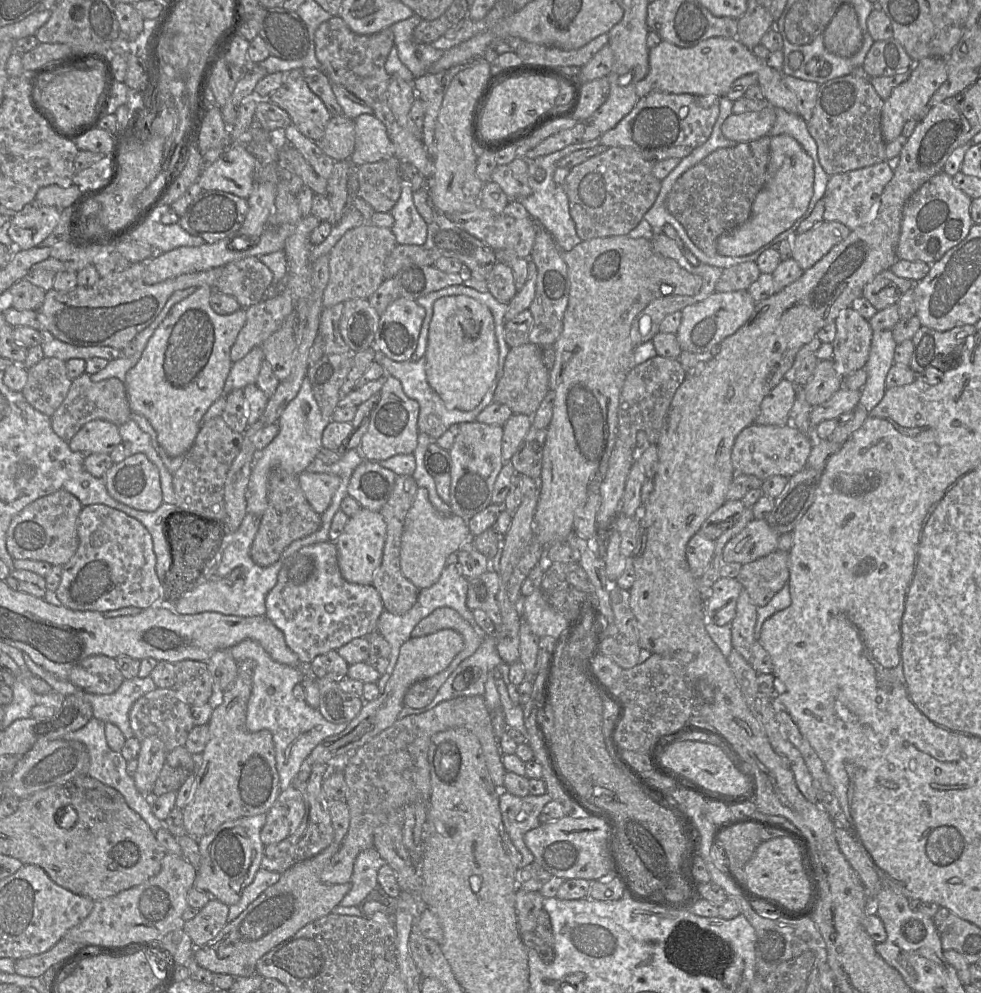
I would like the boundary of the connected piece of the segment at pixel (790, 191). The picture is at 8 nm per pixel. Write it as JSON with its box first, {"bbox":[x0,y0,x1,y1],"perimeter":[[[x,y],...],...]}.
{"bbox":[718,134,814,256],"perimeter":[[[787,134],[771,137],[765,186],[754,200],[749,219],[718,238],[718,254],[723,256],[752,254],[793,226],[809,207],[814,192],[814,178],[813,159],[795,138]]]}

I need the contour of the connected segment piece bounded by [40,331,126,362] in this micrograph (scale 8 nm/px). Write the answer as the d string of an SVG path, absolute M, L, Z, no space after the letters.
M40 331L43 336L41 344L45 357L58 358L64 362L70 359L88 360L92 358L103 358L107 361L126 358L122 350L112 347L76 347L63 343L47 332Z

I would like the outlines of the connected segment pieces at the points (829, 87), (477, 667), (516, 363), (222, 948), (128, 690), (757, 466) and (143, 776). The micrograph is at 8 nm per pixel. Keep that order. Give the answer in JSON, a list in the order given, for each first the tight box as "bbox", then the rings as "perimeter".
[{"bbox":[807,73,886,176],"perimeter":[[[852,73],[819,85],[816,105],[811,119],[807,122],[807,128],[817,143],[819,162],[829,176],[865,168],[886,160],[886,143],[881,131],[883,105],[884,100],[877,94],[870,79]]]},{"bbox":[429,634,504,709],"perimeter":[[[488,634],[476,652],[463,660],[451,673],[429,707],[432,709],[436,703],[460,696],[483,696],[489,672],[501,663],[504,662],[497,651],[496,635]]]},{"bbox":[494,343,549,417],"perimeter":[[[532,343],[513,347],[505,359],[503,375],[494,393],[494,401],[507,405],[515,414],[532,417],[549,392],[549,370],[546,368],[540,346]]]},{"bbox":[193,842,350,977],"perimeter":[[[332,842],[316,856],[301,861],[268,887],[237,918],[229,921],[219,934],[203,945],[194,947],[193,959],[199,966],[214,974],[229,974],[233,977],[249,977],[256,972],[257,961],[274,947],[292,937],[305,925],[322,918],[340,905],[350,891],[350,882],[324,884],[320,874],[339,851],[341,844]]]},{"bbox":[82,676,157,739],"perimeter":[[[150,676],[124,679],[121,686],[112,694],[83,693],[82,696],[93,709],[93,717],[104,723],[117,726],[126,739],[134,737],[130,725],[130,710],[144,694],[157,687]]]},{"bbox":[731,423,814,481],"perimeter":[[[790,423],[749,425],[738,434],[732,448],[731,460],[735,474],[754,475],[763,481],[772,476],[790,477],[806,467],[814,441],[813,435],[800,432]]]},{"bbox":[133,736,166,797],"perimeter":[[[149,736],[140,741],[137,756],[138,767],[133,775],[137,789],[146,797],[152,796],[155,782],[166,764],[165,745],[156,736]]]}]

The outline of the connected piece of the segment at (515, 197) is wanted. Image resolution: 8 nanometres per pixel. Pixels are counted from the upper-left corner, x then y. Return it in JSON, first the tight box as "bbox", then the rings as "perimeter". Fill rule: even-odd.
{"bbox":[491,158,531,201],"perimeter":[[[515,158],[506,165],[498,165],[492,172],[491,182],[497,183],[510,201],[517,201],[531,194],[528,166],[523,158]]]}

